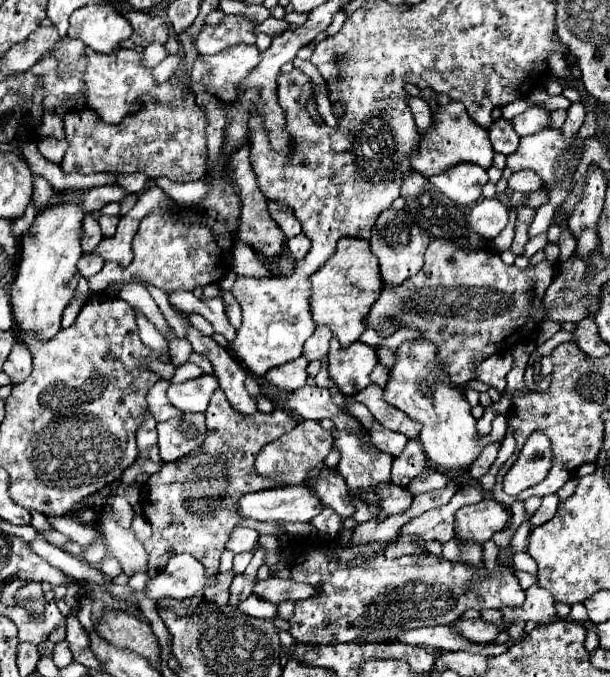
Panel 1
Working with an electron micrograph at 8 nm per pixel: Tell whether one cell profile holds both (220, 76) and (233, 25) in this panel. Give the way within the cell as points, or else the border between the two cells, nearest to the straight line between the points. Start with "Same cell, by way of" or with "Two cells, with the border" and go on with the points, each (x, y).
Two cells, with the border (204, 56), (217, 54), (218, 52), (221, 52), (223, 49), (229, 48), (233, 45), (256, 44)

